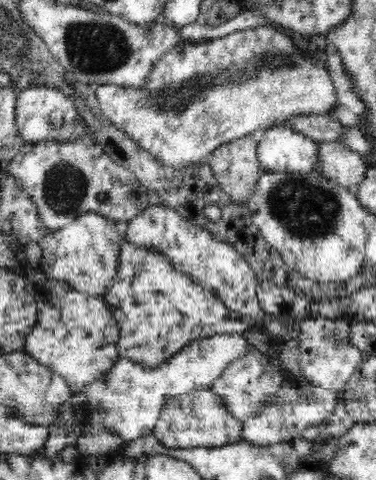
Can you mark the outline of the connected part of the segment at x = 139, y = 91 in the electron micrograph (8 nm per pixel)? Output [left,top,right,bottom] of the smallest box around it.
[95,25,336,170]

